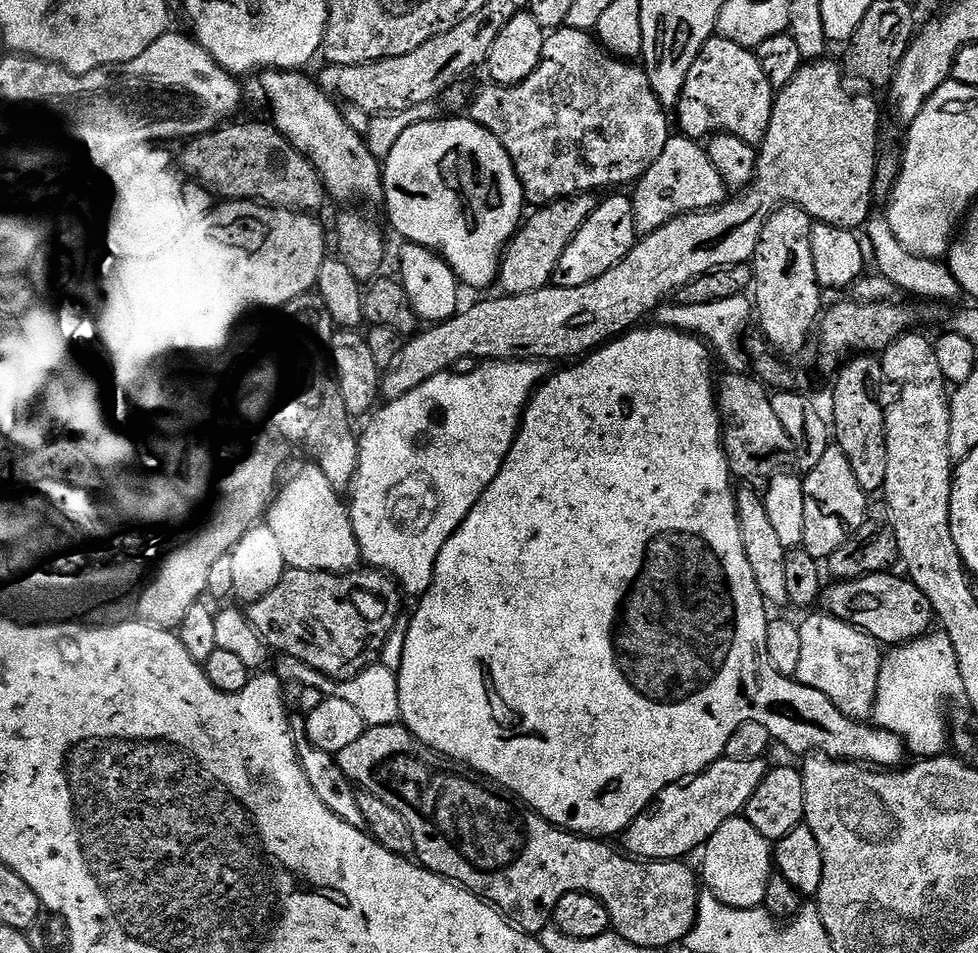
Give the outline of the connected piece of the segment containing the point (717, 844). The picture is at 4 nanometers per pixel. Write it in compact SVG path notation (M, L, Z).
M738 815L732 820L722 822L718 830L709 838L707 844L702 849L704 855L704 872L702 868L702 884L707 891L731 908L759 908L766 898L768 883L774 871L774 848L773 845L743 815Z

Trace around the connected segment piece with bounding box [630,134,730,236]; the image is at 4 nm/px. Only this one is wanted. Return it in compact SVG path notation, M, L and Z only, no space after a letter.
M683 134L669 135L662 154L658 154L658 162L654 162L644 177L636 181L634 191L636 193L631 193L630 199L636 231L640 236L648 236L654 230L666 226L666 222L690 212L718 208L730 196L728 184L718 166L714 166L708 156L707 147Z

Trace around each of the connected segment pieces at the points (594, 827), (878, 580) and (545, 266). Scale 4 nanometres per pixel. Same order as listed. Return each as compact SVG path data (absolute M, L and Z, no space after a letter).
M640 326L635 330L625 332L623 336L597 348L595 352L585 355L579 362L561 367L564 368L561 372L553 371L532 393L532 399L524 409L520 432L516 435L516 441L512 443L508 461L504 463L502 470L498 470L498 478L494 478L494 482L490 482L490 486L482 494L482 498L474 506L474 510L470 510L470 514L464 519L462 526L448 539L446 546L442 546L442 554L438 554L430 590L426 595L419 597L420 609L413 614L412 622L407 623L405 653L402 656L401 668L397 675L401 698L400 720L403 727L407 728L414 738L418 738L427 748L433 748L441 756L448 757L457 765L478 772L487 780L495 780L505 793L511 794L517 801L523 802L531 811L537 812L543 820L551 822L554 827L589 838L619 837L647 808L659 801L662 790L666 790L668 784L679 784L697 776L700 772L705 772L714 761L721 759L730 738L734 735L734 730L738 730L738 726L742 726L746 722L758 722L762 726L766 726L766 730L770 730L772 739L777 745L784 744L786 751L793 752L794 755L800 756L799 758L807 757L809 754L819 754L828 756L832 760L850 760L865 766L875 766L880 770L896 770L905 763L904 756L906 757L903 740L899 740L894 734L875 727L871 723L851 720L846 714L842 714L842 710L838 710L838 706L834 706L834 702L830 702L830 698L826 698L826 694L821 694L819 690L801 684L799 680L791 676L782 675L774 666L774 662L770 662L770 650L766 650L766 630L770 613L767 612L769 609L766 607L764 595L758 590L758 582L754 582L754 570L750 568L750 558L746 556L742 542L742 530L736 513L736 492L734 487L732 488L734 477L728 469L728 455L724 453L724 428L718 403L718 388L714 380L712 384L713 353L710 351L709 345L698 336L680 332L678 329L659 326L644 327Z
M891 571L875 572L869 576L860 576L857 580L833 583L833 588L831 585L822 597L823 607L828 607L825 609L831 615L862 629L884 646L908 644L911 640L929 635L934 625L932 603L911 580L903 575L892 575Z
M585 194L537 207L533 211L536 213L533 216L531 213L526 222L521 223L516 235L508 241L508 247L504 249L498 277L499 291L509 296L517 296L549 287L566 246L570 246L574 234L582 230L586 218L594 214L597 203L595 195Z

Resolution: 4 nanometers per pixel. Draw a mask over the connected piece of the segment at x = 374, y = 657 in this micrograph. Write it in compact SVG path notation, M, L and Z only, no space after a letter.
M288 568L273 592L264 596L247 613L247 617L254 631L273 653L296 658L331 680L350 680L368 667L381 663L381 652L387 638L402 620L400 599L402 593L395 579L375 570L353 570L347 574L337 574Z

